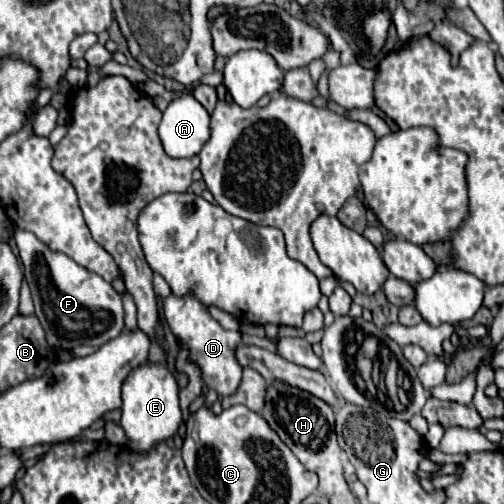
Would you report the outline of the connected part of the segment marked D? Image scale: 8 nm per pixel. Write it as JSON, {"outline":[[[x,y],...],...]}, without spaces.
{"outline":[[[171,294],[169,298],[163,300],[163,312],[165,312],[169,330],[181,342],[181,346],[189,350],[189,360],[201,368],[203,384],[209,390],[215,390],[219,396],[235,394],[241,384],[241,374],[243,374],[243,366],[235,360],[235,352],[243,344],[241,332],[229,332],[221,328],[221,324],[211,318],[207,306],[193,296],[173,296]]]}

